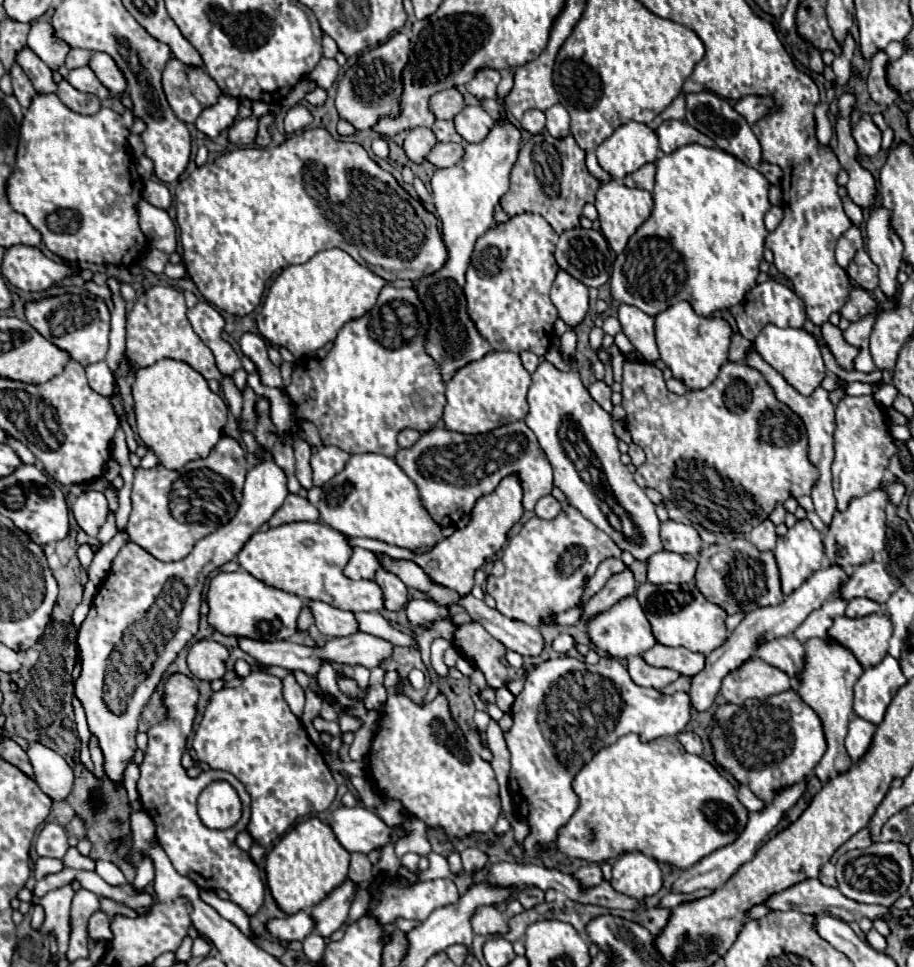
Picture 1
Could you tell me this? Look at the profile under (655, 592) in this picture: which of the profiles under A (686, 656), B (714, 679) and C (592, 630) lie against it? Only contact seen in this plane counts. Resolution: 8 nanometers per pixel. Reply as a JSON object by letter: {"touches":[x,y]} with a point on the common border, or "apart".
{"A":{"touches":[682,646]},"B":{"touches":[718,646]},"C":{"touches":[646,617]}}

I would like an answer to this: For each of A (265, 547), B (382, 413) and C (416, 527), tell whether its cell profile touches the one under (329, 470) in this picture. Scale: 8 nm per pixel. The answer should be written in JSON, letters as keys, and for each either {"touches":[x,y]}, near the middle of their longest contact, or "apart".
{"A":"apart","B":{"touches":[338,448]},"C":{"touches":[337,472]}}

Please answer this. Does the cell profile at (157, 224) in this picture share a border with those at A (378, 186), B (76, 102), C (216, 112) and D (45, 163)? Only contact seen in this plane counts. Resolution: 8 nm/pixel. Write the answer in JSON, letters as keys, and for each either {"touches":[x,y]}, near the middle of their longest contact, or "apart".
{"A":{"touches":[177,230]},"B":"apart","C":"apart","D":{"touches":[139,223]}}

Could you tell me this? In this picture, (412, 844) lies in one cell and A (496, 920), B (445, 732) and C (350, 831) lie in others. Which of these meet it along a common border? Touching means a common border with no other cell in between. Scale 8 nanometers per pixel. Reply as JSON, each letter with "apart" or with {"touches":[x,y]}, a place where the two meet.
{"A":"apart","B":{"touches":[419,819]},"C":{"touches":[403,831]}}

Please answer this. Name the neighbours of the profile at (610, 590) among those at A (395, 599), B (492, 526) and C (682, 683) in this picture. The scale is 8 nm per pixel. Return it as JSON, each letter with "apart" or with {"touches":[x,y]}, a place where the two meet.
{"A":"apart","B":"apart","C":"apart"}

